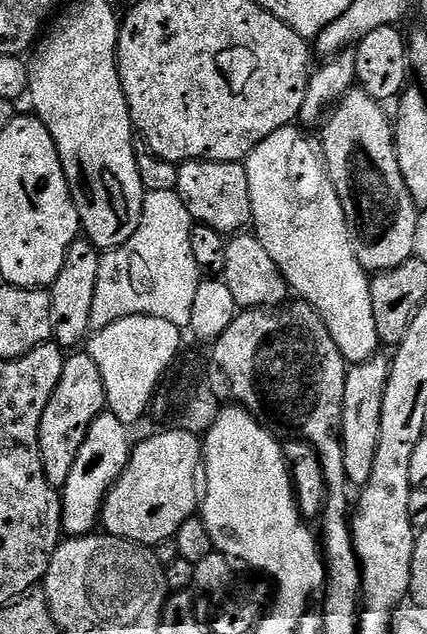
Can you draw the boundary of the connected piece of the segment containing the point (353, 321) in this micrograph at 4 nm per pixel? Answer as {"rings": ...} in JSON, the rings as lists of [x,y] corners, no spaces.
{"rings":[[[291,125],[272,133],[272,137],[264,137],[264,141],[260,141],[260,145],[256,145],[256,149],[252,149],[244,161],[248,173],[252,231],[257,235],[260,245],[268,249],[268,257],[276,261],[291,292],[324,321],[328,333],[332,333],[332,341],[336,341],[336,349],[340,349],[347,364],[363,363],[380,351],[376,317],[372,313],[371,276],[360,265],[352,249],[340,197],[336,197],[336,189],[326,174],[315,144],[313,147],[296,128]]]}

